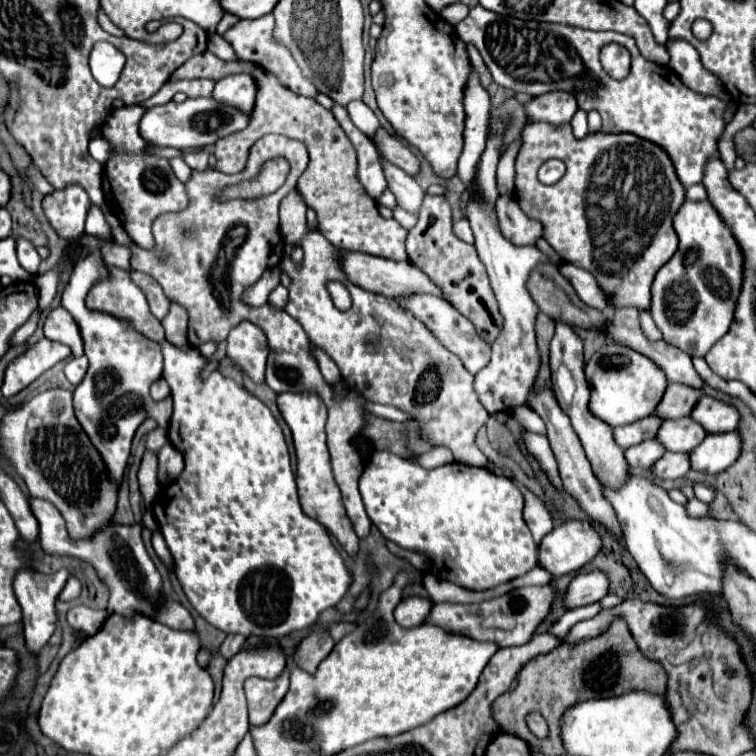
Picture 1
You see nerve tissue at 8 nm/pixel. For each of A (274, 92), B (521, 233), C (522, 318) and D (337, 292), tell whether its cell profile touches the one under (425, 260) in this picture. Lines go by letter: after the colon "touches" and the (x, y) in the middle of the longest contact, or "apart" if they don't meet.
A: touches (405, 245)
B: apart
C: touches (492, 290)
D: apart

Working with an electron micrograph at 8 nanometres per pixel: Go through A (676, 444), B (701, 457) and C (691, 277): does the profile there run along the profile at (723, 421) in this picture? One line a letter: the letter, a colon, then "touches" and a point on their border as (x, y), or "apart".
A: touches (699, 423)
B: touches (722, 432)
C: apart

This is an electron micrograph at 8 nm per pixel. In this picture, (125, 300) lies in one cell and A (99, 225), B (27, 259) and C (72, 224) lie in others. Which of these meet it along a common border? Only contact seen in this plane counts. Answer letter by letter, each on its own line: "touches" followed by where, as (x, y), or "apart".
A: apart
B: apart
C: apart

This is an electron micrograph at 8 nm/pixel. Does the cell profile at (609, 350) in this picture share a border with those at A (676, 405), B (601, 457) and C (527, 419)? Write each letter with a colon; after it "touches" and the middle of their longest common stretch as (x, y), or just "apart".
A: touches (661, 399)
B: touches (590, 398)
C: apart

